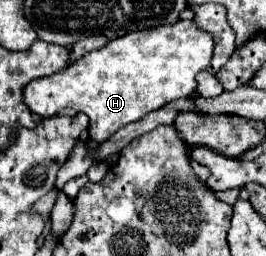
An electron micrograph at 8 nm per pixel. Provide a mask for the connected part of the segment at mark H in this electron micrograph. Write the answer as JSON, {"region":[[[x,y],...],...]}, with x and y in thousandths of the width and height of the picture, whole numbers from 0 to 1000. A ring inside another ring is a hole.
{"region":[[[669,78],[662,98],[602,98],[549,121],[474,129],[444,152],[421,152],[383,191],[338,199],[316,223],[301,223],[286,246],[248,262],[233,285],[203,285],[180,301],[150,301],[113,316],[90,340],[90,402],[113,418],[135,449],[203,449],[226,426],[271,418],[331,449],[338,465],[338,535],[361,559],[391,559],[414,543],[451,496],[526,473],[564,434],[586,434],[617,418],[624,402],[669,387],[669,379],[714,379],[737,355],[737,293],[782,262],[797,223],[805,160],[782,121],[729,98],[726,78]]]}

